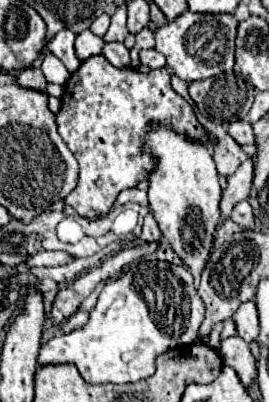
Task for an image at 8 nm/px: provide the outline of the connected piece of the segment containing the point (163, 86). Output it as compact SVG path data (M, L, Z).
M91 55L71 73L61 97L57 129L79 161L79 185L63 201L87 219L105 217L123 189L137 187L155 169L157 159L143 151L143 135L149 125L165 125L195 143L213 147L215 139L197 121L193 107L173 91L167 69L139 73L131 67L113 67L105 55Z

